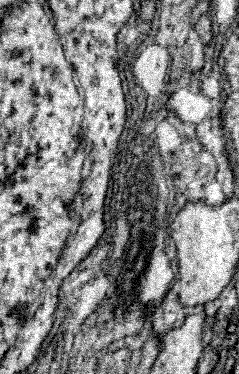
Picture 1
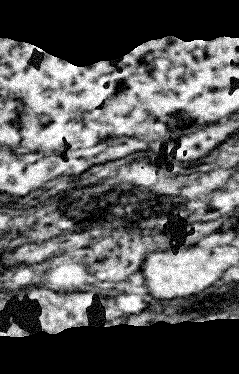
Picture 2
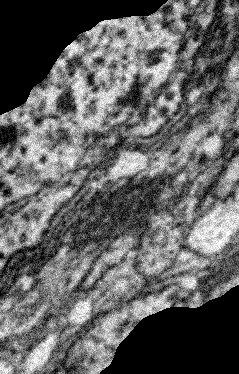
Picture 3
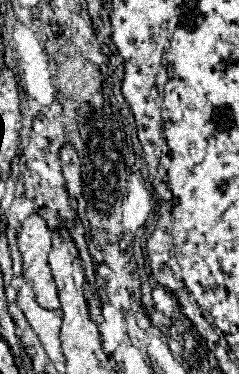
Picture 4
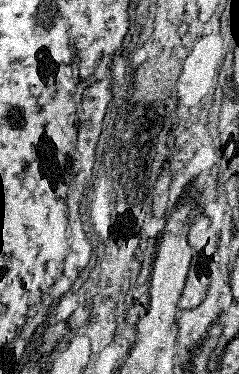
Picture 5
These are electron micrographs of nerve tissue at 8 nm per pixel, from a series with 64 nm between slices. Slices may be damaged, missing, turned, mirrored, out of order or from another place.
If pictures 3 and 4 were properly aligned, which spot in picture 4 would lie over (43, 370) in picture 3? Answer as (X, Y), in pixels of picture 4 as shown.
(6, 24)

